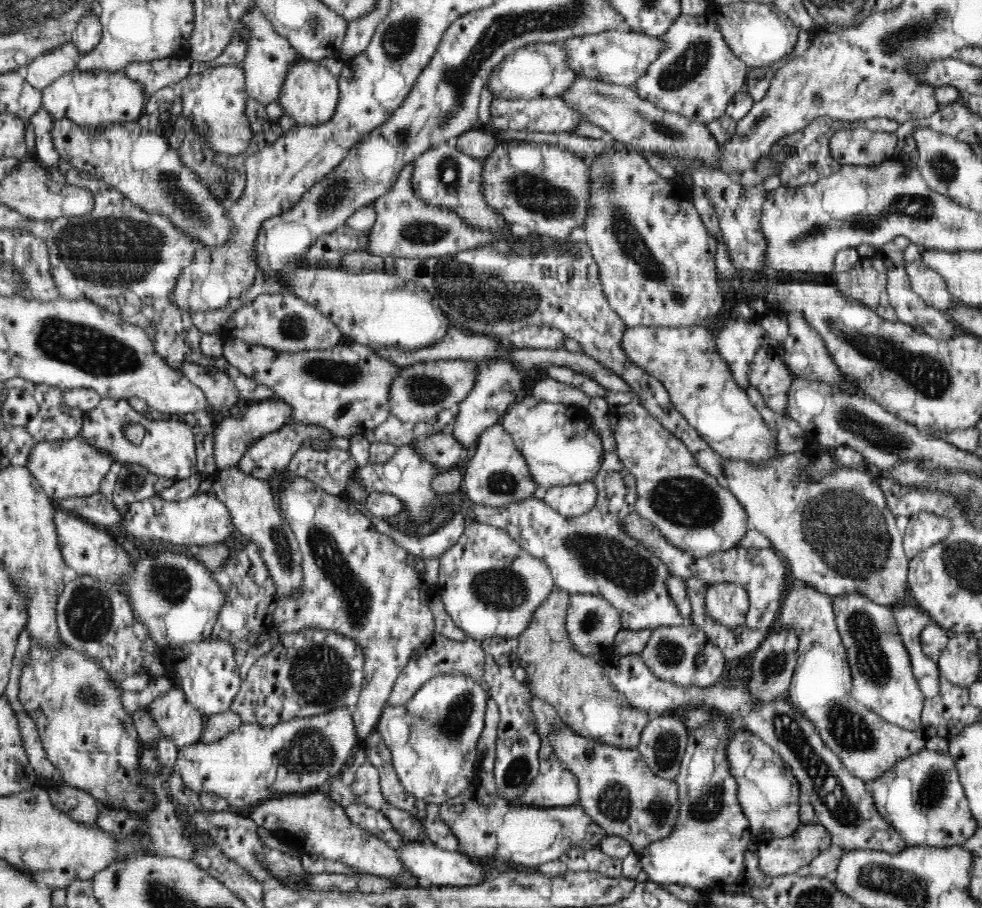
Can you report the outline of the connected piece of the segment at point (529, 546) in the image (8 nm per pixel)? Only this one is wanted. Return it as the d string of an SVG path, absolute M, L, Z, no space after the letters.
M615 451L602 452L601 469L596 473L592 482L597 488L597 500L593 508L580 516L565 517L555 512L544 501L534 497L522 500L518 504L500 506L474 506L476 523L489 524L506 531L532 558L546 563L556 586L572 594L600 595L616 607L624 629L654 630L665 626L682 626L686 624L678 607L674 604L665 585L666 577L670 576L664 563L656 556L649 554L645 547L637 546L633 539L625 534L618 526L621 518L636 512L637 500L636 479L624 466Z

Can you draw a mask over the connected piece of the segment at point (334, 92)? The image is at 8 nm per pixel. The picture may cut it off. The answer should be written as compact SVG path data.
M330 56L321 62L306 59L294 62L288 68L286 80L282 84L280 96L276 102L280 104L284 114L292 117L296 124L316 127L327 123L335 115L339 103L339 80L345 62L339 56Z

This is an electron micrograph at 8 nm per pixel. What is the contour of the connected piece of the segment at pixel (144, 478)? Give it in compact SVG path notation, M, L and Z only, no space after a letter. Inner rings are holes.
M136 464L118 468L118 480L111 500L121 514L127 514L130 504L154 498L163 488L174 484L174 480L162 479L152 475Z

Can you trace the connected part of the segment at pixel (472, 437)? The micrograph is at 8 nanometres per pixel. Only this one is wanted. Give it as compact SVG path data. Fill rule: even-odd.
M505 360L478 361L478 378L468 397L455 407L454 432L456 438L464 448L472 450L480 434L486 428L499 423L506 411L518 404L518 396L523 390L523 375L513 362Z

